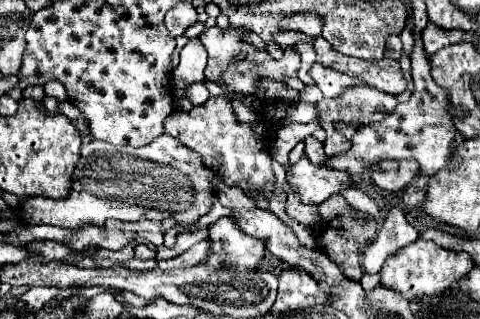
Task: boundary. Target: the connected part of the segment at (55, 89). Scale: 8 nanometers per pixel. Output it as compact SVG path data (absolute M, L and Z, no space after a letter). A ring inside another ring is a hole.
M58 80L46 82L46 84L44 84L44 92L46 92L48 96L54 96L58 102L64 102L64 100L66 100L66 90L64 90L64 86L62 86Z

